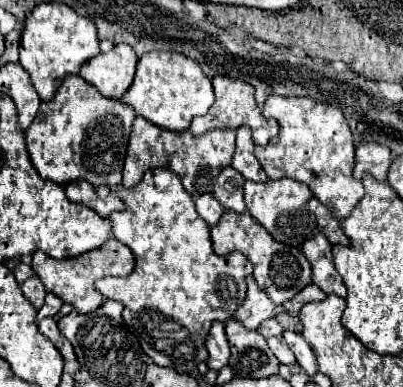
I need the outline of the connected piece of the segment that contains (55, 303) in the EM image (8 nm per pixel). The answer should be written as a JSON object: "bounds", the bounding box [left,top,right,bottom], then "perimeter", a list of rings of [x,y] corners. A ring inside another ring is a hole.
{"bounds":[37,293,63,321],"perimeter":[[[47,293],[47,297],[45,297],[45,305],[37,311],[37,321],[45,319],[45,317],[53,317],[53,315],[57,315],[59,309],[61,309],[61,305],[63,305],[63,301],[61,301],[59,297],[55,297],[53,293]]]}

